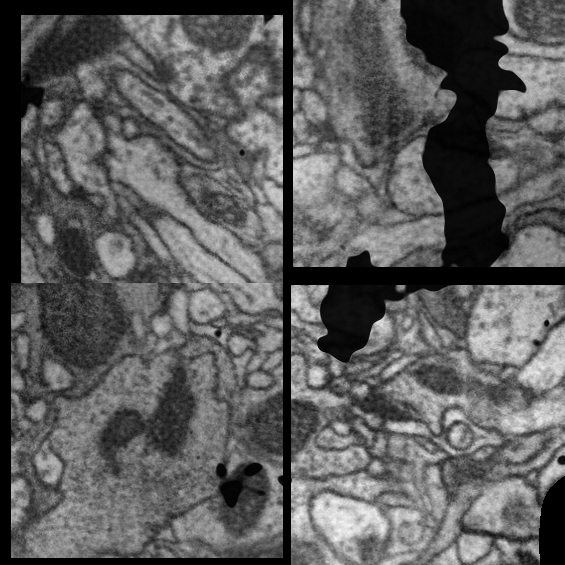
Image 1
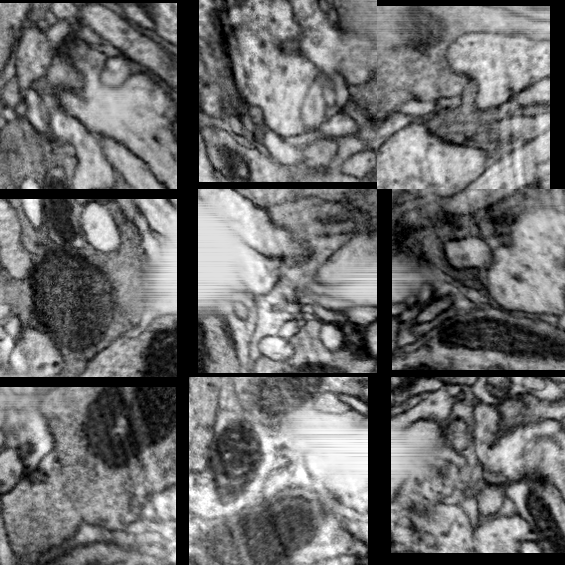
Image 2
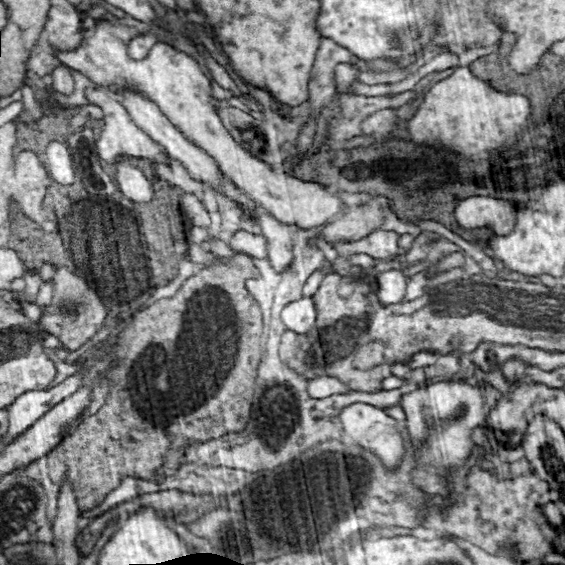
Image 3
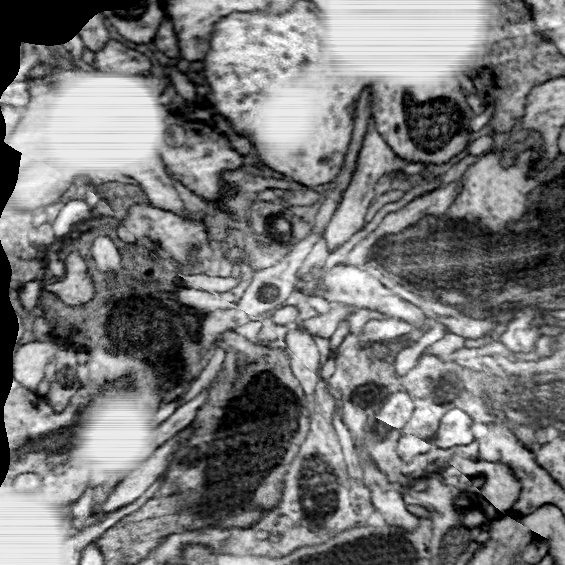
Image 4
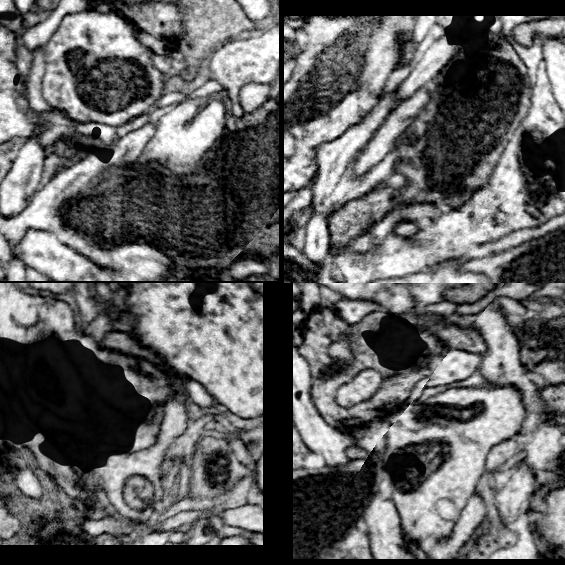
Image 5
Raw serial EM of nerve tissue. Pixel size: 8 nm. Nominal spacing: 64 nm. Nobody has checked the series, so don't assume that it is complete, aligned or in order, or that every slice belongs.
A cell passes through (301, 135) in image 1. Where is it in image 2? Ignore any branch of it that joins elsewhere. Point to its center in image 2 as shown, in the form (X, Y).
(314, 111)

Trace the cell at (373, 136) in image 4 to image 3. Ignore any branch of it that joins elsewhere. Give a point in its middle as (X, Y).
(345, 74)

